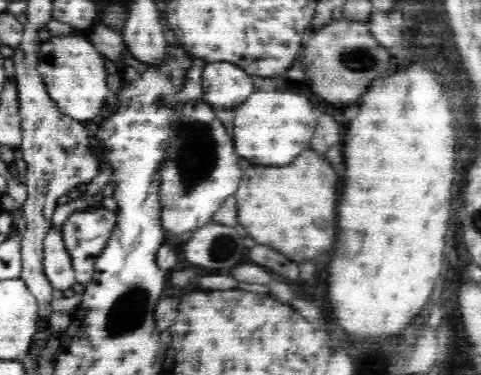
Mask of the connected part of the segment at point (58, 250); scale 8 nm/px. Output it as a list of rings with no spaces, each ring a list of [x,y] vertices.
[[[51,227],[43,240],[43,272],[53,289],[65,290],[76,283],[72,261],[67,252],[62,229]]]

